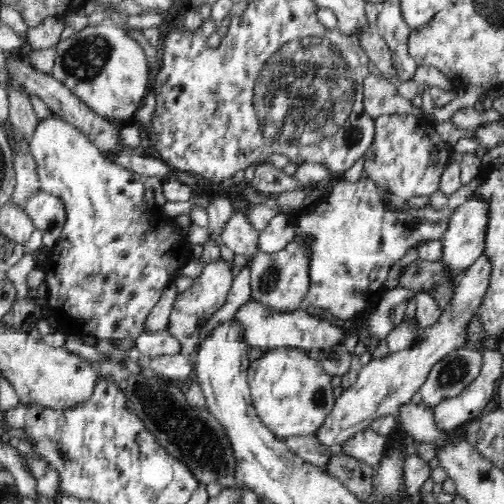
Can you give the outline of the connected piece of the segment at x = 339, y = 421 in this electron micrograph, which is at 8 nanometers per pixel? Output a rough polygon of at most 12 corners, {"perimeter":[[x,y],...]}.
{"perimeter":[[487,255],[412,347],[372,358],[314,432],[337,451],[396,415],[431,367],[465,348],[490,286]]}

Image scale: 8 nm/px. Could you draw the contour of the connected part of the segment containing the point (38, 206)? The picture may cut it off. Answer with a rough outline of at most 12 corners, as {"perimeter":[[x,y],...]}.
{"perimeter":[[38,191],[23,206],[45,247],[67,221],[62,199]]}

